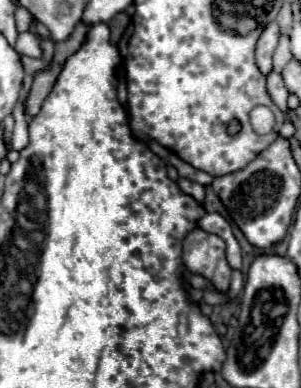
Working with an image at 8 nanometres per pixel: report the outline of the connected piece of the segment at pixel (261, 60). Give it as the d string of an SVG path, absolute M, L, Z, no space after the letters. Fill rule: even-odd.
M273 21L265 27L257 41L257 67L263 75L271 73L271 63L273 63L273 53L279 43L279 25Z

